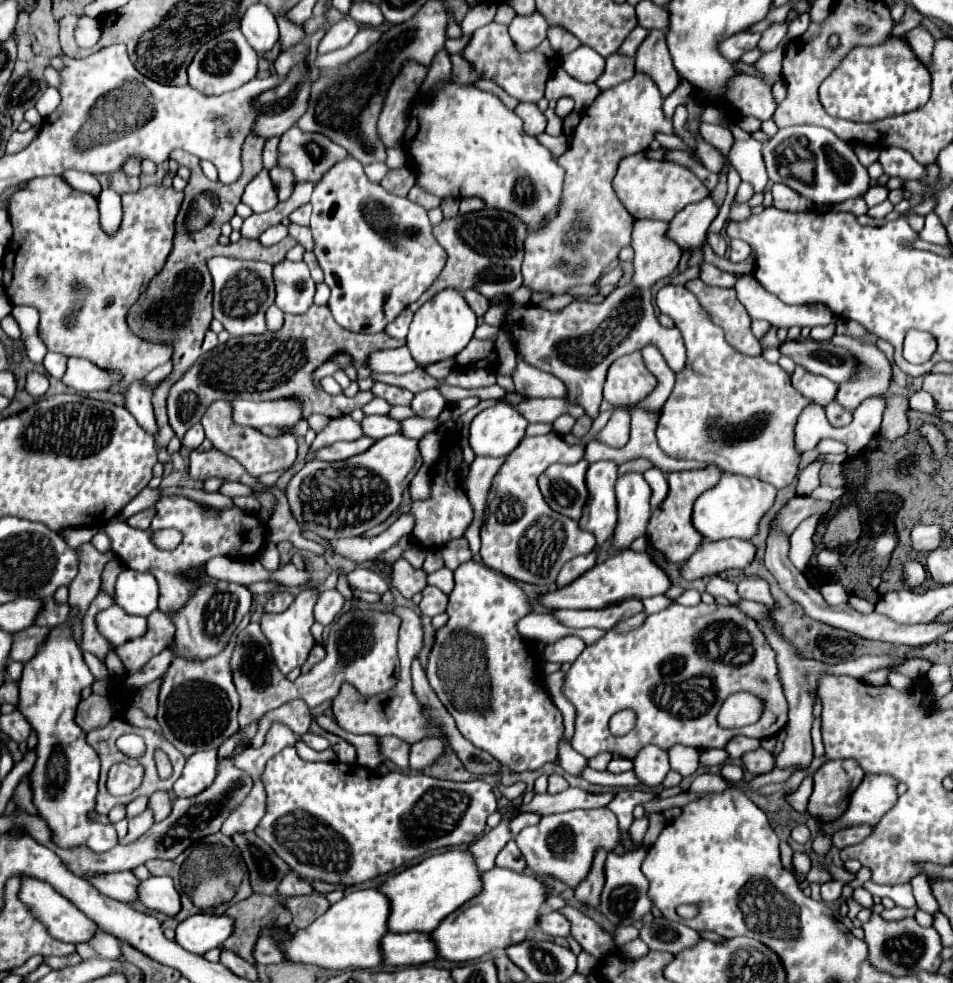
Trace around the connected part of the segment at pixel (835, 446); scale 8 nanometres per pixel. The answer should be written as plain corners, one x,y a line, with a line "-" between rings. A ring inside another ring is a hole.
821,440
817,444
817,452
819,454
841,454
845,450
847,450
847,446
841,444
841,442
837,442
837,440

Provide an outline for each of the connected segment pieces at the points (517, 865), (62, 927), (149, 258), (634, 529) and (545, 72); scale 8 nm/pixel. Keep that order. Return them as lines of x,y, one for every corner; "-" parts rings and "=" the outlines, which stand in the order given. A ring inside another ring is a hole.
509,840
505,844
505,848
499,852
495,864
501,868
509,868
513,872
525,872
525,858
521,856
515,840
=
21,876
21,888
19,888
19,900
25,904
25,908
37,918
41,920
41,924
49,930
49,934
57,940
63,942
87,942
97,924
93,920
89,920
79,908
73,908
71,900
65,900
65,896
61,896
59,892
55,892
49,884
45,884
43,880
31,880
31,876
=
61,176
33,178
33,180
29,180
21,190
17,190
15,194
11,194
11,198
9,198
9,202
7,202
7,214
9,214
9,220
11,220
11,224
13,224
13,238
11,238
11,242
9,242
7,250
5,250
7,254
3,256
3,286
5,286
5,292
7,292
9,300
11,300
11,304
15,304
15,306
33,306
33,308
39,310
39,314
41,314
41,326
39,326
41,338
43,338
43,342
47,344
47,348
49,348
51,352
59,352
59,354
63,354
63,356
87,358
87,360
95,362
95,364
101,366
101,368
117,368
117,370
121,370
121,372
125,374
125,380
121,380
117,386
113,386
111,392
119,392
119,388
127,386
129,382
145,378
153,368
165,364
165,362
171,358
171,354
173,354
173,350
171,350
167,344
153,344
153,342
141,340
141,336
137,336
137,334
129,328
129,324
127,324
127,312
129,312
129,308
137,302
137,298
139,298
141,292
147,288
147,284
153,280
153,276
157,276
157,274
161,272
161,268
165,266
165,260
167,260
167,256
169,256
169,252
171,252
171,248
173,248
175,216
177,216
177,212
179,212
181,202
183,202
183,192
177,192
175,188
163,188
163,186
159,186
159,184
157,184
157,186
147,186
147,188
143,188
141,192
123,194
123,220
121,220
119,230
117,230
115,234
111,234
111,236
109,236
107,232
103,232
103,228
101,228
95,196
85,194
85,192
77,192
77,190
69,188
69,184
65,184
65,180
63,180
-
73,282
85,284
89,292
87,292
87,294
75,294
75,292
71,290
=
625,474
615,484
619,520
613,534
613,548
617,552
629,550
631,544
645,534
651,516
651,488
643,474
=
491,22
491,24
479,28
473,34
471,42
465,46
463,56
473,64
473,68
477,68
483,74
483,78
491,78
519,102
541,100
549,74
553,72
553,68
559,66
557,60
553,60
553,58
549,60
549,56
545,52
541,52
539,48
533,48
529,52
517,52
517,48
507,32
507,26
497,24
497,22

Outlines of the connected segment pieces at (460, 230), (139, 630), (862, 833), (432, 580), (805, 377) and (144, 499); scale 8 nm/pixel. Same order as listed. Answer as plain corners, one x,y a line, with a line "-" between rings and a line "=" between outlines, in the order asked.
479,210
465,216
455,216
449,220
443,220
433,230
437,242
445,246
447,252
447,264
441,270
439,278
421,294
417,302
413,302
409,308
415,312
425,304
435,292
443,288
455,288
459,292
465,292
467,288
475,288
487,298
493,296
511,296
521,286
521,260
523,260
523,240
527,236
525,224
511,212
501,210
=
115,604
107,610
101,610
95,618
97,630
109,640
111,646
121,646
133,638
139,638
147,630
147,618
129,616
=
849,826
849,828
843,828
843,830
837,830
833,834
833,844
837,848
845,848
845,846
851,846
851,844
859,844
861,840
865,840
865,836
869,836
873,832
871,826
=
441,568
441,570
433,572
433,574
429,574
427,576
427,582
431,586
441,588
445,594
449,594
453,590
453,572
449,568
=
799,366
795,368
791,382
793,382
793,388
797,388
807,400
811,400
819,406
827,406
835,398
835,392
837,392
837,384
833,386
831,380
827,380
823,376
815,376
=
143,488
137,496
135,496
135,500
131,500
121,512
119,512
119,516
117,516
117,520
121,520
121,522
127,522
127,518
131,518
131,516
135,516
137,512
141,512
141,510
145,510
145,508
149,508
149,506
153,506
155,502
157,502
157,498
159,498
159,490
149,490
149,488

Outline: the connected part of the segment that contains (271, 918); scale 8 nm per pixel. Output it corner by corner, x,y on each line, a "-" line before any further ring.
253,894
247,900
237,902
225,912
225,916
233,918
233,932
229,940
225,940
223,948
235,952
247,962
253,962
251,950
257,940
259,928
291,924
291,912
277,898
261,894

